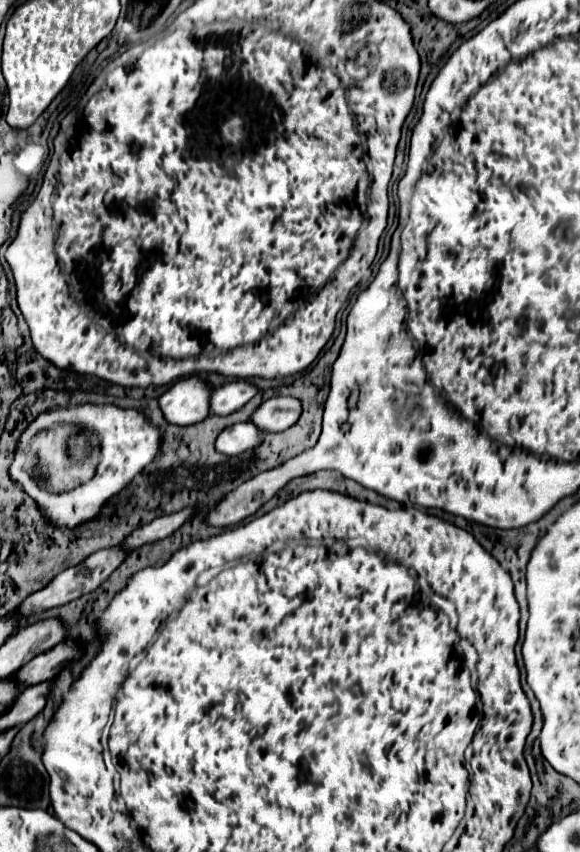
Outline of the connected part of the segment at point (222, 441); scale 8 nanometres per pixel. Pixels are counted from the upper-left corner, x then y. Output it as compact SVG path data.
M246 421L246 423L236 423L228 429L224 429L218 439L216 439L216 451L232 457L232 455L240 455L244 451L252 451L256 447L260 447L260 441L264 437L264 431L260 431L260 427L256 427L254 423Z

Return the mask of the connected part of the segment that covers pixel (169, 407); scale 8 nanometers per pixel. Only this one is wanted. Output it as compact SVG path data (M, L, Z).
M202 375L184 377L160 397L160 409L168 423L194 425L210 415L208 397L212 397L212 393L212 383L208 383Z

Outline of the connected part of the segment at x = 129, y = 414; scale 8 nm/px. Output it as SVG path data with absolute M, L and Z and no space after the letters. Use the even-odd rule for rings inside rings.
M80 403L76 407L60 407L54 405L56 409L46 409L44 413L40 413L20 435L16 451L14 451L14 461L10 463L8 475L12 481L16 481L28 495L32 495L32 499L36 501L36 507L40 509L44 521L52 527L68 527L74 529L76 525L88 523L92 519L100 519L102 509L106 507L106 503L118 495L120 491L124 491L138 473L144 471L146 465L150 465L158 455L160 455L160 441L162 441L162 429L158 425L154 425L142 411L138 409L122 409L116 405L96 405L96 403ZM54 423L70 423L78 429L88 429L92 433L96 433L100 437L100 447L102 447L102 459L98 463L96 475L92 477L92 481L76 487L70 493L62 493L62 495L54 495L44 491L38 483L34 475L24 473L22 465L26 461L28 455L28 443L34 439L34 435L38 431L44 431L48 427L52 427Z

